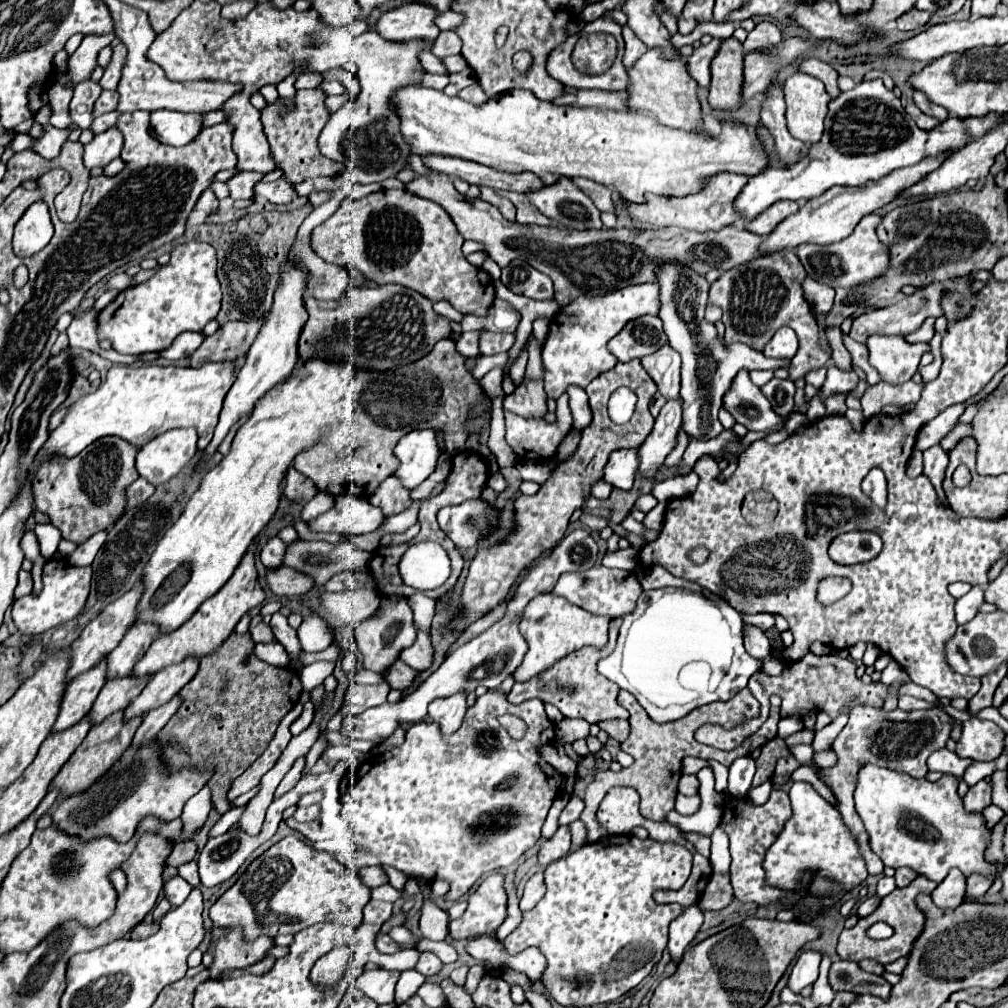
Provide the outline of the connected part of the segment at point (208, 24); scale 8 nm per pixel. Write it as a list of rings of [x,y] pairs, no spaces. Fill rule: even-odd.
[[[193,1],[185,11],[177,15],[177,19],[171,23],[171,27],[163,33],[157,35],[153,45],[149,47],[147,57],[155,61],[157,65],[163,67],[167,79],[171,81],[227,81],[227,83],[237,83],[241,85],[241,91],[235,93],[227,103],[223,105],[223,112],[227,115],[227,123],[233,125],[233,151],[239,157],[237,169],[247,169],[267,174],[278,168],[270,153],[269,143],[263,132],[261,123],[261,113],[251,105],[251,96],[259,91],[265,83],[279,83],[285,79],[289,73],[295,73],[293,69],[293,59],[295,61],[305,61],[309,57],[309,65],[313,65],[313,71],[327,71],[333,67],[341,67],[345,63],[355,63],[359,67],[360,93],[349,103],[345,103],[339,111],[331,115],[327,125],[323,127],[319,135],[319,149],[325,157],[339,161],[345,165],[345,169],[353,175],[357,183],[373,183],[373,181],[385,181],[389,177],[395,177],[399,171],[407,169],[407,161],[411,157],[411,147],[405,143],[405,137],[401,135],[401,119],[395,113],[391,105],[391,97],[395,95],[397,89],[417,85],[425,69],[421,67],[419,53],[427,47],[429,43],[419,39],[419,41],[385,41],[381,35],[375,31],[367,31],[361,37],[349,35],[345,29],[325,29],[321,21],[317,21],[317,15],[313,9],[297,13],[293,7],[279,11],[271,5],[271,1],[257,5],[245,19],[241,21],[227,21],[219,17],[219,3],[199,3]]]

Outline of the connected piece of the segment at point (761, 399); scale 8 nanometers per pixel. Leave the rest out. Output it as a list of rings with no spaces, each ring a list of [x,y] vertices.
[[[741,369],[733,379],[729,393],[723,397],[723,405],[735,421],[745,425],[749,431],[769,431],[783,425],[783,417],[773,411],[761,389],[753,385],[747,369]]]

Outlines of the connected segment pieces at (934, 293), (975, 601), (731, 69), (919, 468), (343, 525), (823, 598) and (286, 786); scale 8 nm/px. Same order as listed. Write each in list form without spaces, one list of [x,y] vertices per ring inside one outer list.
[[[929,283],[927,287],[915,289],[915,293],[911,293],[911,295],[899,293],[897,301],[893,301],[891,305],[881,307],[881,309],[871,309],[871,311],[859,315],[851,325],[851,331],[849,331],[851,339],[855,339],[857,343],[867,343],[869,335],[873,335],[873,333],[877,333],[877,335],[889,333],[889,335],[903,335],[905,337],[905,335],[917,331],[927,317],[941,317],[943,315],[941,307],[939,307],[941,285],[943,283]]]
[[[978,585],[972,586],[967,594],[956,601],[955,619],[957,624],[963,625],[973,619],[983,603],[985,603],[983,590]]]
[[[735,37],[723,41],[711,63],[709,105],[721,111],[737,111],[743,103],[743,47]]]
[[[915,451],[907,463],[907,475],[909,477],[917,477],[923,473],[923,455],[921,451]]]
[[[339,495],[335,497],[335,507],[311,519],[307,525],[315,533],[361,535],[375,531],[383,523],[383,519],[383,509],[373,505],[369,499]]]
[[[825,577],[817,587],[817,601],[823,605],[833,605],[833,601],[843,599],[851,591],[851,581],[845,577]]]
[[[299,757],[299,759],[295,761],[295,765],[291,767],[291,771],[285,775],[285,779],[279,783],[275,797],[285,795],[287,791],[291,791],[291,789],[297,785],[297,781],[301,779],[301,771],[303,771],[303,767],[305,767],[305,757]]]

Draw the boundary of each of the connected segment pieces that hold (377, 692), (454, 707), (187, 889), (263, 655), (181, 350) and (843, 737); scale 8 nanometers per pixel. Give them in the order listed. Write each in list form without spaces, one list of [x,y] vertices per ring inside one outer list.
[[[353,683],[349,693],[347,693],[347,701],[345,701],[343,709],[329,721],[327,729],[321,733],[321,739],[327,741],[327,731],[339,731],[347,715],[363,713],[369,707],[385,703],[389,691],[391,691],[391,687],[387,683],[381,683],[381,685],[359,685],[359,683]]]
[[[457,693],[453,697],[437,699],[429,705],[429,719],[433,719],[439,725],[441,735],[453,735],[465,717],[467,705],[465,705],[465,693]]]
[[[175,875],[171,879],[165,881],[163,885],[163,891],[165,891],[165,899],[167,901],[175,901],[175,907],[179,907],[191,893],[191,885],[181,877],[181,875]]]
[[[257,643],[253,647],[253,655],[275,667],[287,667],[289,663],[289,655],[281,643]]]
[[[187,331],[187,333],[181,333],[171,347],[167,347],[165,351],[161,351],[161,357],[165,359],[171,359],[171,361],[177,361],[177,359],[183,359],[183,357],[189,357],[193,355],[199,345],[203,343],[205,335],[199,333],[199,331]]]
[[[857,705],[857,709],[853,709],[849,713],[849,723],[843,727],[843,731],[837,735],[837,739],[833,743],[833,749],[835,749],[839,761],[833,769],[823,769],[821,779],[831,787],[833,795],[839,801],[839,813],[859,843],[859,851],[865,859],[869,875],[883,873],[885,865],[869,849],[865,827],[863,827],[859,815],[855,815],[853,793],[855,793],[855,777],[861,769],[861,761],[863,761],[863,765],[873,763],[877,767],[889,767],[889,769],[905,771],[913,777],[925,777],[927,775],[927,757],[933,751],[947,745],[947,741],[951,737],[951,729],[955,723],[957,721],[951,715],[947,715],[943,707],[931,707],[931,709],[923,709],[923,711],[911,711],[911,713],[895,709],[893,713],[885,713],[883,709]]]

